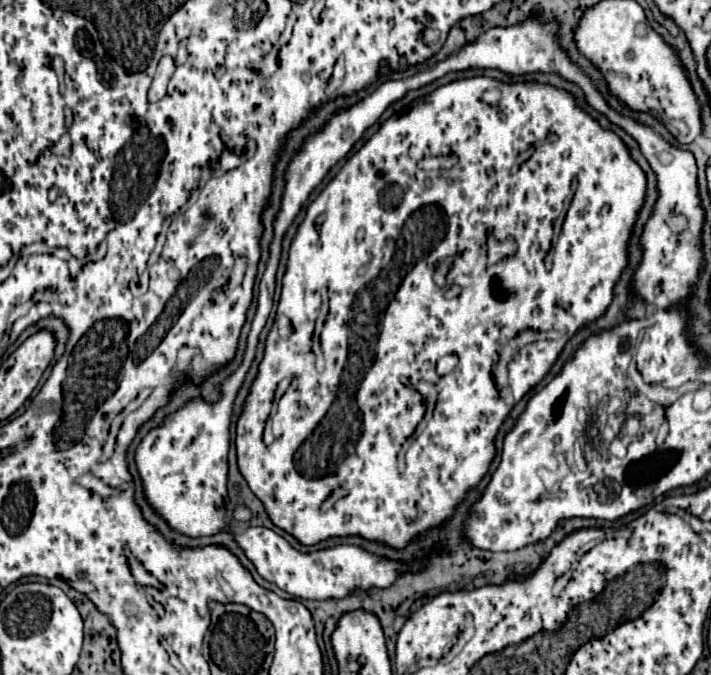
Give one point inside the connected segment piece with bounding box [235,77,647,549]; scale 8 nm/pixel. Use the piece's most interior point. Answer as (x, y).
(381, 291)

